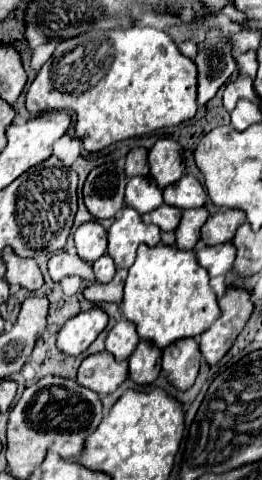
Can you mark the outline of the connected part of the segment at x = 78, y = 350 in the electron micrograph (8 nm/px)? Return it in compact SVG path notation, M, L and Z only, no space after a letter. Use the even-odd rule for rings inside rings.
M100 308L76 314L58 332L58 350L66 352L68 356L82 354L106 328L106 324L108 324L108 314L102 312Z

